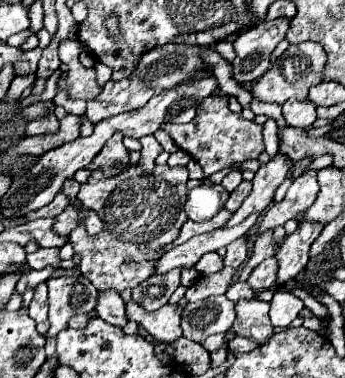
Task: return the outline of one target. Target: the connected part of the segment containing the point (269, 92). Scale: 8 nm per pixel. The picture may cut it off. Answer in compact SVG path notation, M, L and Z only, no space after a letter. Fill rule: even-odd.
M304 42L290 46L262 76L258 82L250 86L254 98L262 102L278 102L284 104L288 98L304 100L308 96L308 88L322 82L322 68L326 64L326 52L318 42Z

